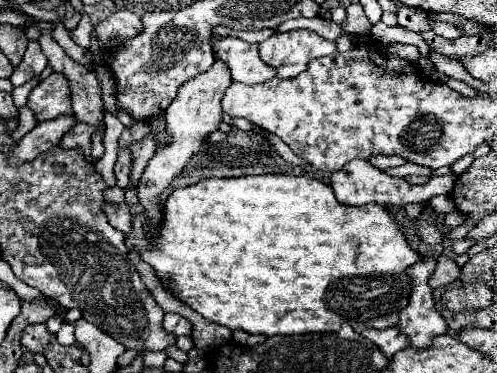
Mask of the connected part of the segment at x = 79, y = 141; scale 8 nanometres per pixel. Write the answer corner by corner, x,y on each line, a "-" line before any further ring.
78,123
72,131
68,131
68,135
64,135
64,139
60,141
60,147
64,149
74,149
74,147
82,147
84,155
90,157
90,149
92,149
92,135
96,133
98,127
88,125
88,123

